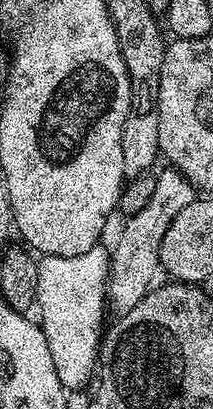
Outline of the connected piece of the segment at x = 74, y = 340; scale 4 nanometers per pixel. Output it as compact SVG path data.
M102 247L84 251L75 257L47 257L38 261L37 304L42 305L40 324L56 363L56 375L67 391L82 389L96 373L100 342L104 336L102 312L108 309L110 254Z

